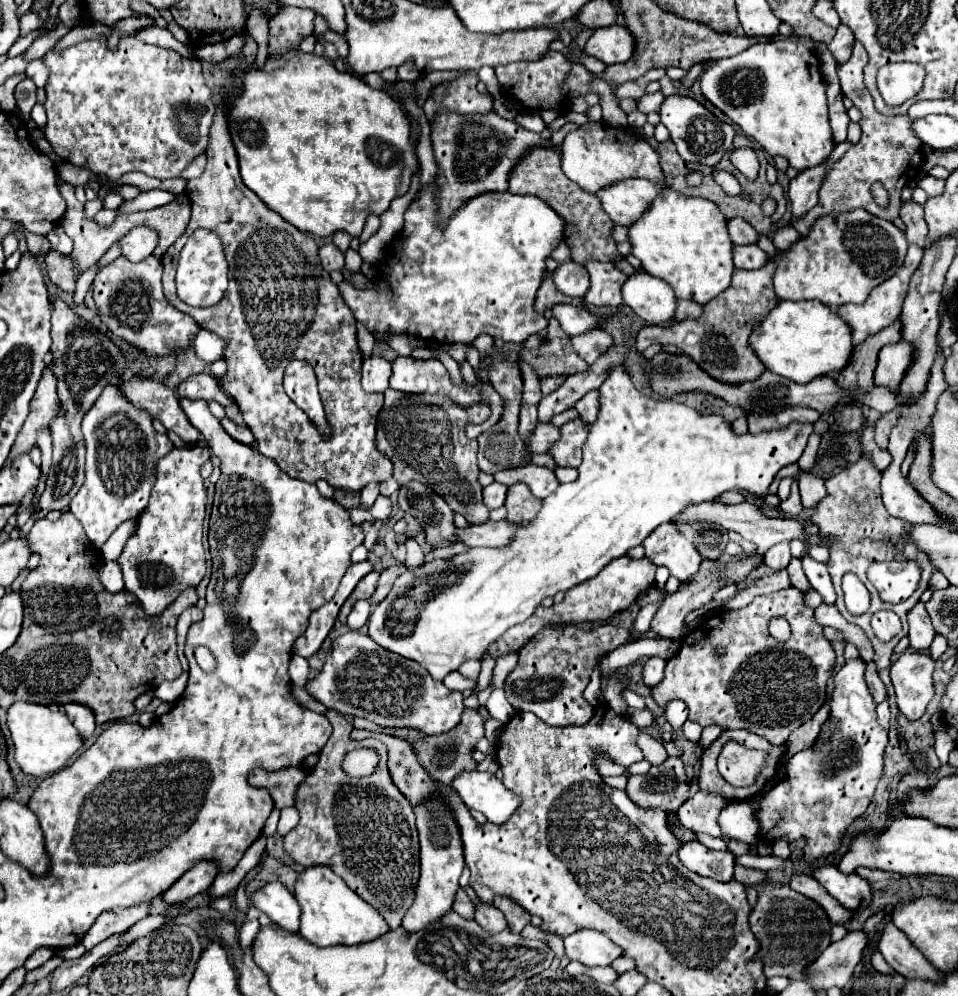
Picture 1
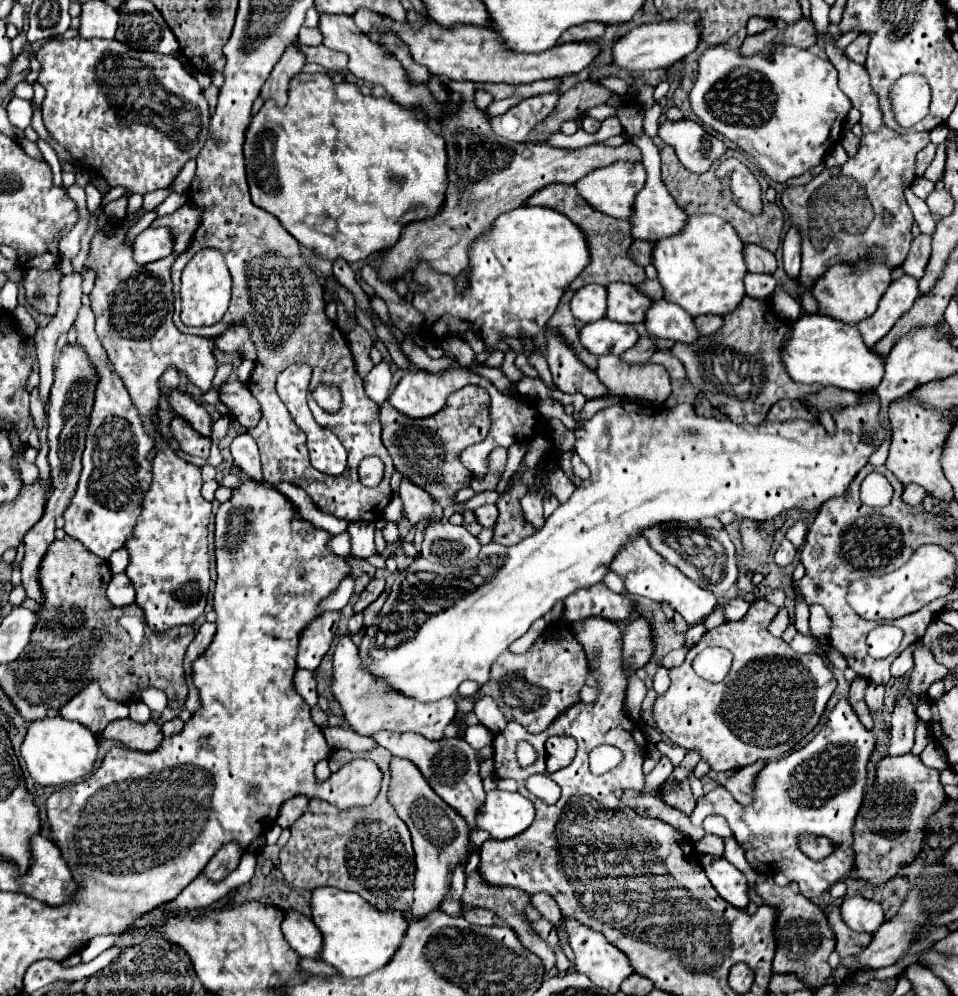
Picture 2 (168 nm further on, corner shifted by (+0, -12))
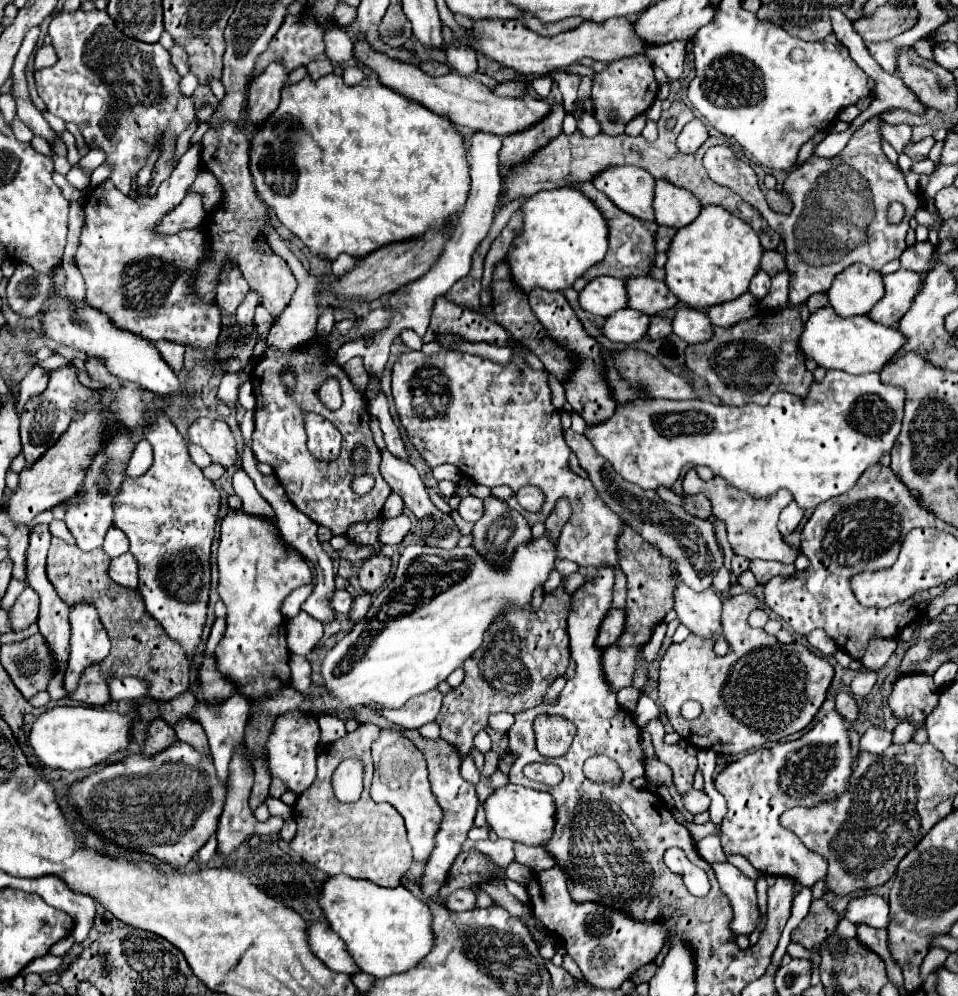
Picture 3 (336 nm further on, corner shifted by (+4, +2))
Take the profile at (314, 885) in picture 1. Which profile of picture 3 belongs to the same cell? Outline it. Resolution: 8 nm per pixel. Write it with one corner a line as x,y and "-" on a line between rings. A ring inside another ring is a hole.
338,874
324,882
320,904
330,928
346,942
360,970
376,978
412,970
428,956
436,940
430,906
402,886
382,888
370,880
354,880

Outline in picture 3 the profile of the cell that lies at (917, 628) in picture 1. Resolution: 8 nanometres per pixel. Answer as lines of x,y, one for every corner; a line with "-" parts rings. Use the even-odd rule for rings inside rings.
902,676
894,682
888,706
898,722
914,724
914,742
926,742
926,718
938,704
938,686
932,676

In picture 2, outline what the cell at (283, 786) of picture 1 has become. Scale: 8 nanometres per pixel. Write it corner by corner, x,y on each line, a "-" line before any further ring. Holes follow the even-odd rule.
302,794
286,800
286,802
280,806
276,824
282,826
282,828
290,828
292,822
296,822
296,820
300,818
300,814
304,814
306,806
308,806
308,796
302,796

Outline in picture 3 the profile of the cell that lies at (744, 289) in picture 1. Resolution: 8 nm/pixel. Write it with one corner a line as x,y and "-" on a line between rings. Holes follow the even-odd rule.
798,312
798,318
752,318
752,320
746,320
746,322
734,324
732,328
714,328
714,338
712,338
708,344
692,344
692,346
686,348
686,366
688,366
694,374
698,374
700,378
708,380
712,394
716,394
716,396
718,396
722,402
726,402
728,406
744,406
744,404
752,404
752,402
754,402
754,404
760,404
760,406
766,406
768,400
770,400
770,396
774,396
776,392
790,392
790,394
794,394
794,396
804,398
804,396
808,394
808,384
812,384
814,376
812,376
812,372
808,374
808,370
806,370
806,366
804,366
804,354
800,352
800,346
798,346
798,340
800,340
800,334
802,334
802,332
804,332
804,322
802,322
802,318
800,318
800,312

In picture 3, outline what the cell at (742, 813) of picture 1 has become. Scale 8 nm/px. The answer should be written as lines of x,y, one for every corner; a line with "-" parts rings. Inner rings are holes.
690,790
686,794
682,794
682,802
684,802
684,808
690,812
690,814
700,814
700,812
706,812
708,806
710,806
710,798
700,792
700,790

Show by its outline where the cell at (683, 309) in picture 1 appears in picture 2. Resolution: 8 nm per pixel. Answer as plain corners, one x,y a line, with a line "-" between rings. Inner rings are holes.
696,316
694,324
700,336
708,336
722,326
722,316

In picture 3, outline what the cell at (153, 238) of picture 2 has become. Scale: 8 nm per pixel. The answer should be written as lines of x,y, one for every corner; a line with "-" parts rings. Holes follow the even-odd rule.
188,192
188,196
180,202
180,206
168,212
168,216
164,216
164,222
156,226
156,232
160,232
162,236
176,234
186,228
196,228
198,224
204,222
204,218
206,212
202,196
198,192

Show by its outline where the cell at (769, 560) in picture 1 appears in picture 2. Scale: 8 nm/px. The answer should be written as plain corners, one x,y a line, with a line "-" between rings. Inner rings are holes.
786,538
782,540
782,544
780,544
780,548
774,552
774,564
776,566
788,566
788,564
792,564
794,562
794,558
796,558
796,548
792,546
792,542
788,542

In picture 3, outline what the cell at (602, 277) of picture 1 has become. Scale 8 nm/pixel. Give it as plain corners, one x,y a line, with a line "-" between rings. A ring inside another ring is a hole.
650,276
626,280
628,288
628,308
644,312
648,316
670,310
678,304
676,296
668,290
664,280
654,280

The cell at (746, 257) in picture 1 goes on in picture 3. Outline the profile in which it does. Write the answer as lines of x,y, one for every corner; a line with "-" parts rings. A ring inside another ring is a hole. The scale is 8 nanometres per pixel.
758,272
754,278
752,278
752,284
750,284
750,292
756,300
762,300
764,296
768,296
770,292
770,276
766,272

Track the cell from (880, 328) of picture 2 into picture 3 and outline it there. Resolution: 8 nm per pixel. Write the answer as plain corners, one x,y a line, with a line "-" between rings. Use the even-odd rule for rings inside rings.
900,268
894,274
884,276
884,286
886,286
886,294
884,298
872,308
872,312
868,314
872,320
886,324
886,326
896,326
900,322
900,318
908,312
908,308
912,306
916,294
920,292
920,274
912,272
912,270
904,270

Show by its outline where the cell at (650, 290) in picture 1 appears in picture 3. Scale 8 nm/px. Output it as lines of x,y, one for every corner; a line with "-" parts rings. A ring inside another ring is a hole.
692,308
678,310
672,320
672,326
674,334
678,334
688,344
704,344
714,336
714,326
710,318
704,312

